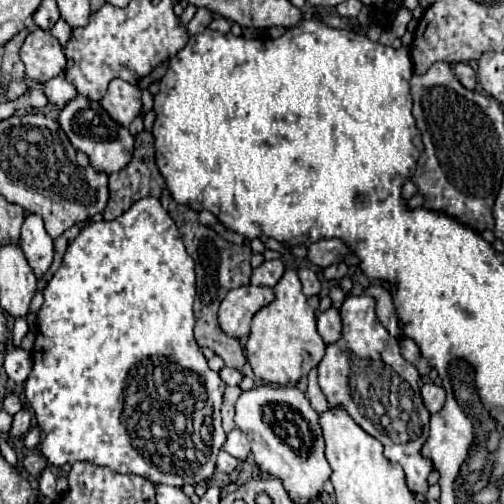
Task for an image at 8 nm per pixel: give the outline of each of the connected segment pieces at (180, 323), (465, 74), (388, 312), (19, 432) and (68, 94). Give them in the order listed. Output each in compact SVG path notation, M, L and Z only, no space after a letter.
M141 198L137 200L125 214L115 218L113 222L95 222L89 224L81 234L67 246L61 268L55 272L51 282L43 290L43 304L39 308L39 334L33 348L33 372L25 384L25 396L35 412L39 428L43 430L41 454L53 466L75 464L75 462L91 462L95 466L107 466L119 474L139 474L155 484L169 486L185 486L185 484L201 484L209 480L215 472L215 458L225 444L225 432L221 428L221 378L207 366L205 356L201 354L194 338L195 316L193 303L195 300L195 263L187 254L183 240L177 232L177 226L169 212L161 206L157 198Z
M467 62L451 64L451 70L453 70L453 74L459 78L459 82L461 82L465 88L473 90L473 88L477 86L477 76L475 76L475 70L473 70Z
M371 286L365 290L367 294L371 294L373 298L377 298L377 318L381 320L381 324L389 330L389 334L397 340L403 338L403 330L399 326L399 318L397 318L397 310L393 304L393 298L389 294L389 290L385 286Z
M23 408L21 412L17 412L13 416L13 426L11 426L11 436L23 436L27 434L31 426L31 412L27 408Z
M51 78L49 82L45 82L45 88L49 102L55 104L57 108L63 108L69 100L77 96L77 88L65 78Z

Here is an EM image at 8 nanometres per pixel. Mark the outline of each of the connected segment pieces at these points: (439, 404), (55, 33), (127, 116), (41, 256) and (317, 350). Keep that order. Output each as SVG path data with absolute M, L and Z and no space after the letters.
M427 382L423 388L421 388L421 396L423 396L423 402L427 406L427 410L433 414L433 412L439 412L445 404L445 390L443 386L437 386L433 382Z
M59 20L59 22L51 28L51 36L57 38L57 42L61 44L61 48L65 48L67 42L69 42L69 38L71 38L71 28L67 26L65 20Z
M115 78L109 84L107 94L101 100L101 106L109 112L109 116L123 124L129 126L133 122L133 118L141 112L141 90L125 80Z
M29 214L21 226L21 248L33 272L37 276L45 274L53 262L53 238L47 234L43 226L43 218L39 214Z
M285 270L283 278L277 282L275 300L261 308L253 322L251 334L247 340L247 362L251 364L257 378L265 384L279 384L279 386L293 386L301 382L303 374L307 376L311 368L315 368L323 354L325 344L317 332L317 318L313 308L309 308L305 294L301 292L301 282L295 270Z

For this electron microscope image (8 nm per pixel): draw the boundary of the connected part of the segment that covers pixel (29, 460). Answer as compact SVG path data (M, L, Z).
M27 454L23 460L21 460L21 464L23 464L23 468L31 474L31 476L39 476L41 474L41 470L47 466L47 462L45 462L45 458L43 456L39 456L39 454Z

